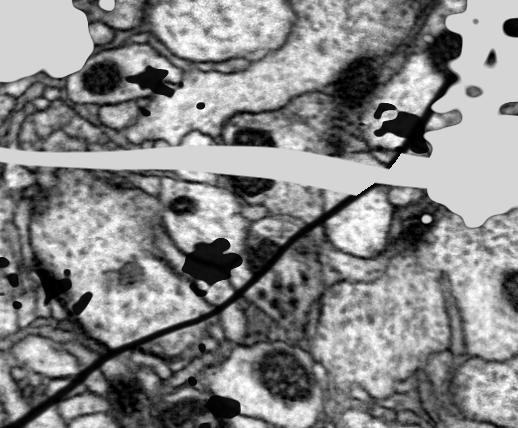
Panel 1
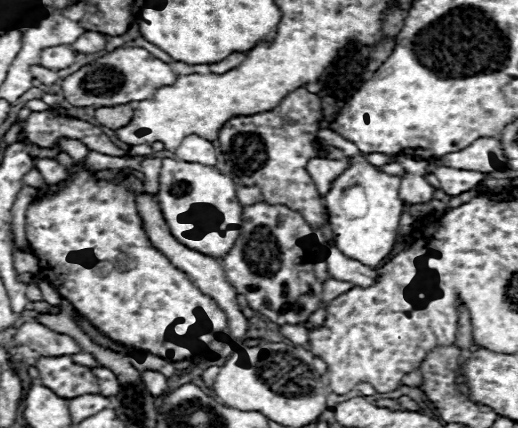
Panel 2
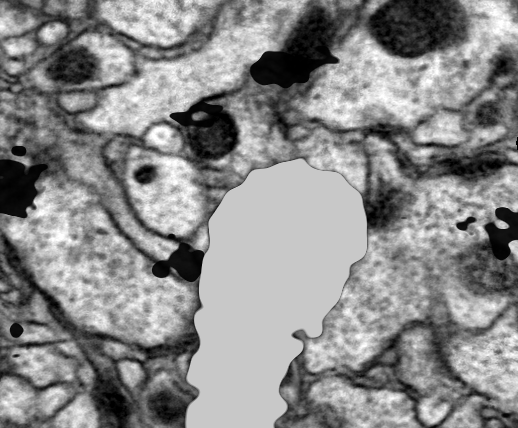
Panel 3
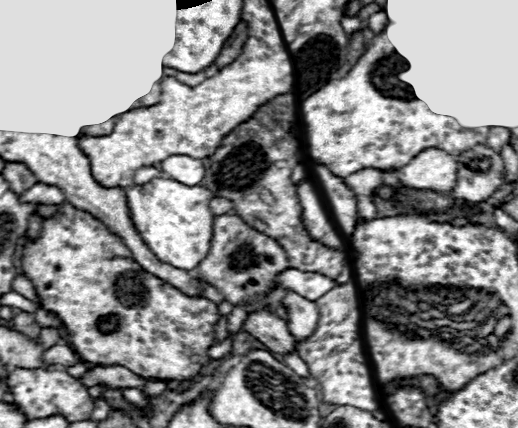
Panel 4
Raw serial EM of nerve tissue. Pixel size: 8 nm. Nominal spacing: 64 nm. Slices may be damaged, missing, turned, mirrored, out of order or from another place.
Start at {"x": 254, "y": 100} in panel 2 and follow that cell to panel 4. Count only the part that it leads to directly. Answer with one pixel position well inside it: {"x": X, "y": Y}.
{"x": 190, "y": 121}

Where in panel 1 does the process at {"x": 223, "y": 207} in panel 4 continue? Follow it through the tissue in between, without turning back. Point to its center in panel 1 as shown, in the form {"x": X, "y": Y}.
{"x": 257, "y": 213}

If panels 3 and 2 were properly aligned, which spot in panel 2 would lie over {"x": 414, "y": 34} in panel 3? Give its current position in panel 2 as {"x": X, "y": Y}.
{"x": 450, "y": 58}

